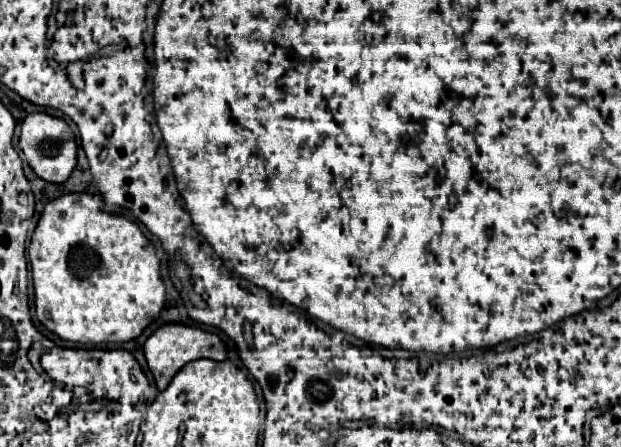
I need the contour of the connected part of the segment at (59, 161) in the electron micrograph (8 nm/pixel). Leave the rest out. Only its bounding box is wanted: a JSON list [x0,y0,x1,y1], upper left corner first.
[19,112,77,184]

